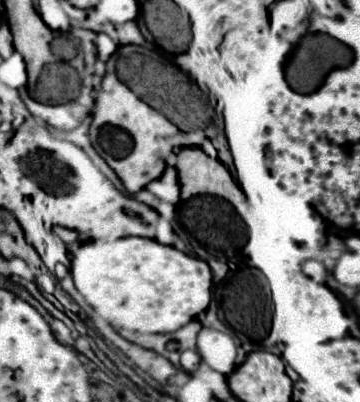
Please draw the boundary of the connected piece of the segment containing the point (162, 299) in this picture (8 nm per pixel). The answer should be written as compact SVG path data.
M85 236L84 241L79 238L67 244L67 250L75 288L85 302L113 328L137 330L145 334L175 332L191 322L211 302L211 270L207 262L191 258L173 246L163 246L153 239L140 236L127 236L115 242L90 242L90 238Z

